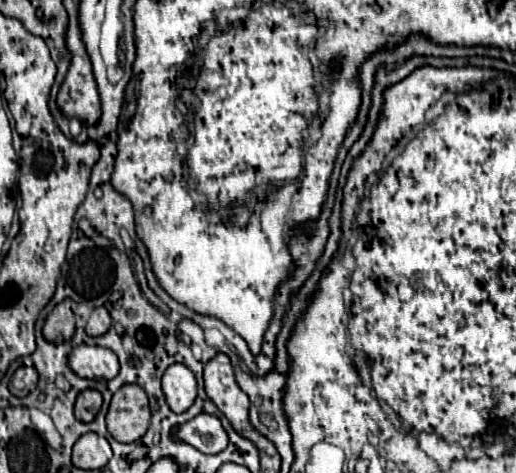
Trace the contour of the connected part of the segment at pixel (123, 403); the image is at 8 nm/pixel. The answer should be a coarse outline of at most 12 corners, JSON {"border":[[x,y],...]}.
{"border":[[121,386],[107,412],[119,442],[147,432],[151,410],[145,390]]}

